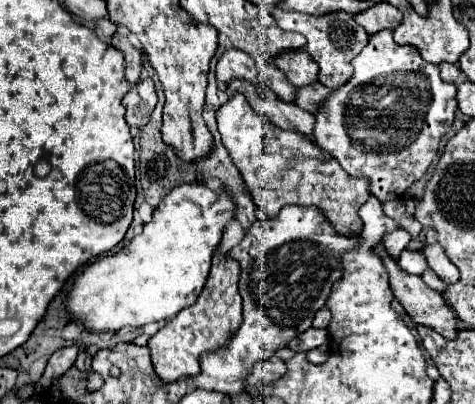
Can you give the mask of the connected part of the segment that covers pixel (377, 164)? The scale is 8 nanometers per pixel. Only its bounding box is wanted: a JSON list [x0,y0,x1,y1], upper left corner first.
[312,29,458,201]

